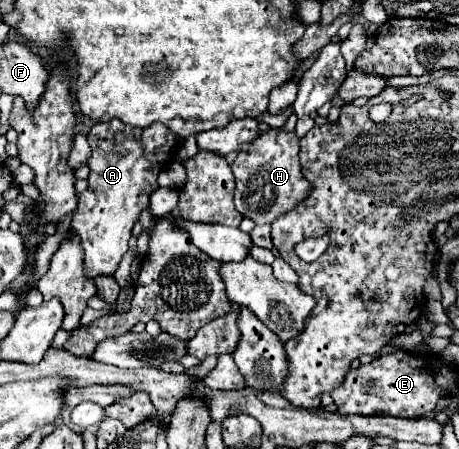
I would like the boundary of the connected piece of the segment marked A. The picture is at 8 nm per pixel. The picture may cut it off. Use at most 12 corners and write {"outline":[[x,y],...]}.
{"outline":[[120,120],[88,132],[70,234],[112,276],[178,138]]}

